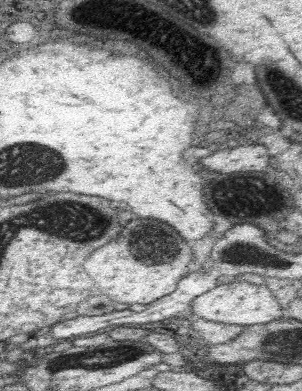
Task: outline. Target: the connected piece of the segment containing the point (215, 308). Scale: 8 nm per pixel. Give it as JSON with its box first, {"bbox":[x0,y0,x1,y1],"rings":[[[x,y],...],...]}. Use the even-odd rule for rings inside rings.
{"bbox":[192,277,285,326],"rings":[[[248,277],[220,284],[215,289],[204,293],[204,295],[198,295],[194,299],[192,315],[196,313],[196,315],[200,315],[208,321],[243,326],[266,324],[285,316],[285,308],[282,307],[280,301],[268,291],[269,287],[264,287],[260,283],[266,283],[267,285],[265,280],[248,279]]]}

